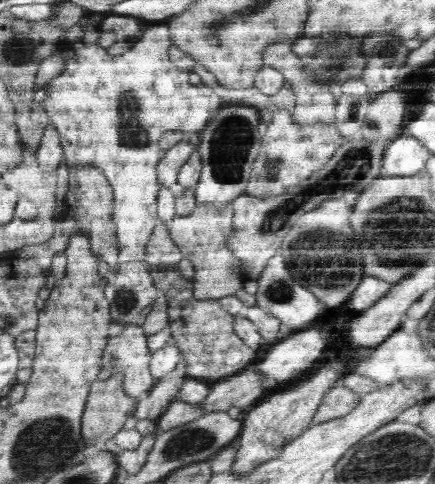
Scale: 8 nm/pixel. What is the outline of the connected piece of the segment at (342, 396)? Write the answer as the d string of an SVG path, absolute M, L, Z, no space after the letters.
M340 385L332 387L330 392L324 395L324 400L312 416L310 424L317 425L348 414L358 404L358 398L360 398L360 394L352 392L348 388Z

